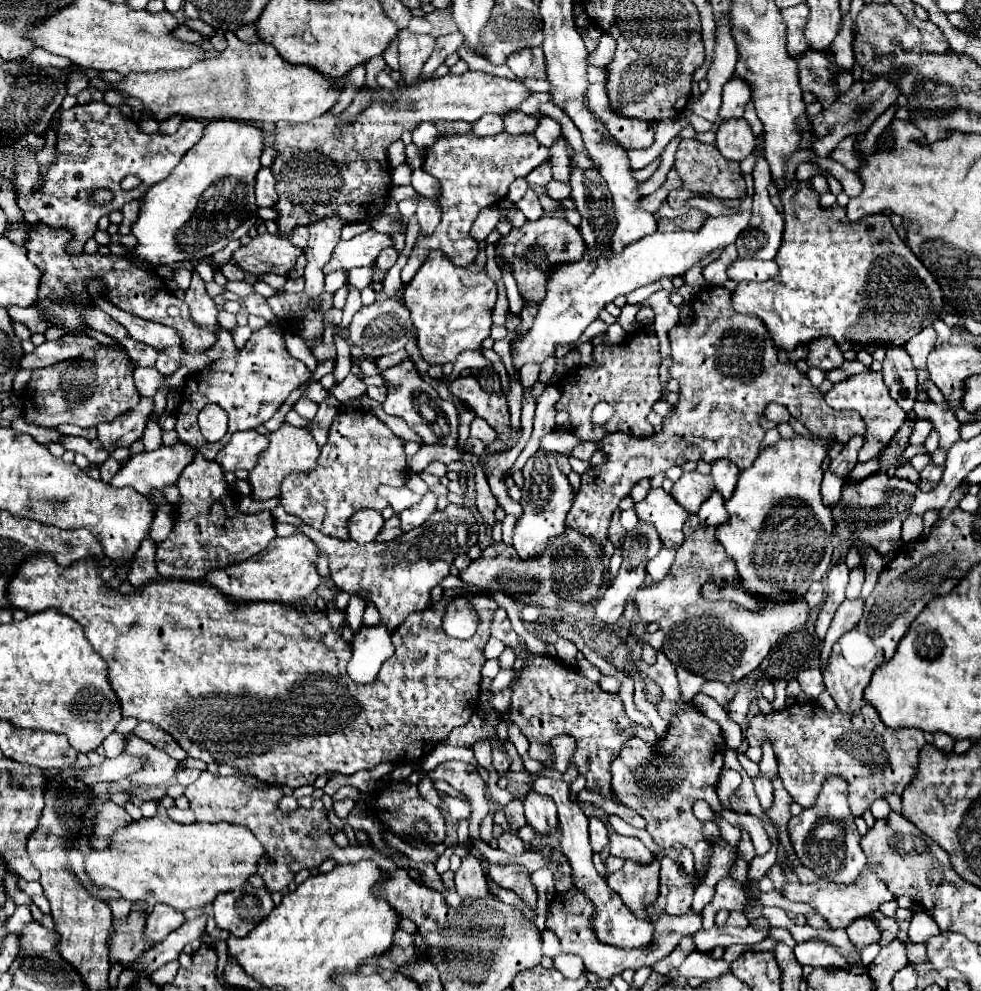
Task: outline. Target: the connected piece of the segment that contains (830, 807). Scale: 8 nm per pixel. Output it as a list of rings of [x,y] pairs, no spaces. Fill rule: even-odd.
[[[827,775],[813,807],[803,809],[801,815],[789,819],[789,833],[793,849],[801,863],[817,873],[819,879],[833,883],[853,883],[865,869],[865,853],[859,845],[861,835],[855,827],[855,817],[847,803],[847,779],[841,775]]]

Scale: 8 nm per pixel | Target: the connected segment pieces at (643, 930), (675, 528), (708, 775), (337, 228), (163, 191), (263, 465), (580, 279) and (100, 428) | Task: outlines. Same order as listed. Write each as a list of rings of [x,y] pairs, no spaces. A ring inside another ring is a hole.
[[[539,777],[533,783],[533,789],[537,789],[537,793],[541,795],[549,795],[553,797],[553,801],[557,803],[557,811],[559,811],[559,827],[561,827],[561,851],[567,857],[571,869],[573,869],[573,885],[593,903],[593,933],[597,935],[597,939],[601,943],[607,945],[615,945],[615,947],[641,947],[647,945],[653,939],[653,925],[649,921],[637,919],[633,917],[633,913],[629,913],[629,909],[625,909],[621,897],[617,897],[617,893],[613,893],[607,885],[605,879],[597,873],[597,869],[593,867],[593,851],[589,845],[589,819],[585,817],[585,813],[579,809],[577,803],[569,801],[569,785],[563,779],[553,779],[553,777]]]
[[[651,489],[647,493],[647,497],[635,505],[637,517],[651,521],[657,531],[659,537],[663,539],[667,549],[677,551],[677,547],[681,547],[683,543],[683,523],[689,517],[689,511],[685,507],[681,507],[675,497],[671,493],[667,493],[665,489]]]
[[[657,649],[655,665],[645,665],[643,661],[637,661],[637,663],[641,665],[641,673],[657,681],[657,685],[663,691],[663,701],[661,705],[657,705],[657,709],[659,709],[659,715],[669,723],[669,731],[665,739],[661,739],[655,747],[643,743],[641,739],[631,739],[625,743],[625,749],[621,751],[621,755],[611,763],[613,789],[617,793],[619,803],[635,809],[647,821],[647,831],[659,847],[663,847],[663,843],[685,845],[695,855],[695,869],[703,875],[711,857],[711,845],[703,841],[701,823],[693,815],[693,803],[697,799],[703,799],[711,805],[715,813],[721,813],[715,787],[717,787],[719,771],[723,769],[725,739],[715,721],[707,719],[689,703],[683,703],[683,705],[677,703],[681,691],[677,683],[675,665],[663,655],[665,653]],[[675,709],[677,709],[677,715],[673,717],[671,713]]]
[[[335,215],[331,219],[321,219],[309,227],[309,243],[305,247],[307,267],[305,267],[305,293],[311,299],[317,299],[323,293],[323,267],[329,261],[333,247],[341,241],[343,223]]]
[[[211,121],[201,141],[189,149],[179,161],[177,169],[171,171],[167,179],[153,185],[143,197],[141,215],[133,225],[131,233],[137,237],[139,245],[131,251],[139,261],[151,265],[173,265],[181,261],[201,261],[223,249],[229,241],[241,239],[257,223],[257,203],[255,203],[255,179],[261,169],[261,151],[263,151],[263,131],[239,123],[239,121]]]
[[[283,421],[283,425],[277,431],[267,433],[267,439],[269,439],[269,447],[259,453],[259,463],[249,473],[249,483],[253,487],[253,499],[259,499],[259,501],[279,497],[281,481],[293,471],[313,469],[313,465],[317,465],[317,457],[319,457],[319,447],[317,447],[313,435],[305,427],[293,427],[287,421]]]
[[[751,211],[735,213],[729,217],[709,217],[697,231],[655,231],[633,245],[627,245],[621,253],[605,253],[601,257],[591,257],[585,253],[579,261],[551,265],[547,271],[547,293],[539,305],[533,327],[519,337],[513,353],[513,365],[523,367],[525,363],[543,363],[553,355],[555,345],[577,343],[581,333],[597,319],[599,311],[619,295],[629,295],[631,291],[651,285],[663,277],[685,275],[691,267],[701,263],[713,251],[723,249],[737,241],[741,231],[747,229]]]
[[[141,397],[135,409],[121,413],[113,421],[97,425],[97,433],[99,433],[97,439],[105,445],[107,451],[111,451],[113,447],[129,447],[143,435],[151,411],[153,411],[153,399]]]

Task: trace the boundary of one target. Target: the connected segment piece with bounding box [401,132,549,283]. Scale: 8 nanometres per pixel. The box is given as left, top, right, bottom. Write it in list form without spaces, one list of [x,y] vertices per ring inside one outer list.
[[[507,132],[493,137],[477,137],[473,133],[441,135],[435,145],[425,149],[423,161],[423,169],[441,183],[441,223],[433,233],[419,233],[407,265],[401,271],[401,281],[407,283],[413,279],[413,273],[417,273],[417,269],[423,265],[429,249],[441,249],[451,263],[459,267],[473,263],[479,253],[477,239],[471,237],[471,225],[477,215],[505,199],[509,185],[517,177],[525,177],[545,161],[549,161],[549,149],[539,145],[535,135],[509,135]]]

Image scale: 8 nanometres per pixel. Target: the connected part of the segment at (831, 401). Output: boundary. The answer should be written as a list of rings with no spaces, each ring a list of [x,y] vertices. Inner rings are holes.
[[[865,371],[865,373],[859,373],[859,375],[847,377],[841,383],[835,383],[833,389],[829,393],[825,393],[825,401],[827,401],[829,407],[833,407],[837,411],[853,409],[853,411],[861,413],[861,417],[865,419],[867,435],[865,435],[865,445],[861,447],[861,453],[859,453],[859,461],[869,461],[869,459],[881,457],[881,451],[889,445],[893,435],[899,431],[899,427],[907,419],[907,413],[891,397],[889,387],[883,381],[881,371]]]

